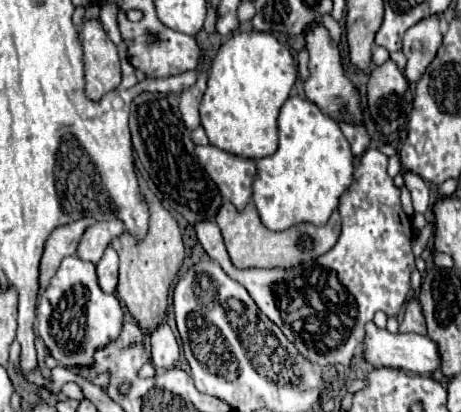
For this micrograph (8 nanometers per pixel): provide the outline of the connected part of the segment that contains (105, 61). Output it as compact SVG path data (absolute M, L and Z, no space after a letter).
M83 19L79 27L85 65L85 95L99 101L103 93L115 89L121 81L119 55L113 41L107 37L99 19Z

